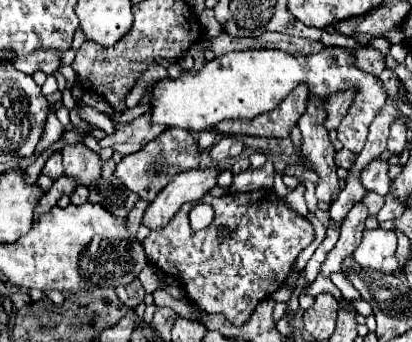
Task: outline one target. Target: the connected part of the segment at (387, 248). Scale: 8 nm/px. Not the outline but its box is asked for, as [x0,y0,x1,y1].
[352,229,396,273]

